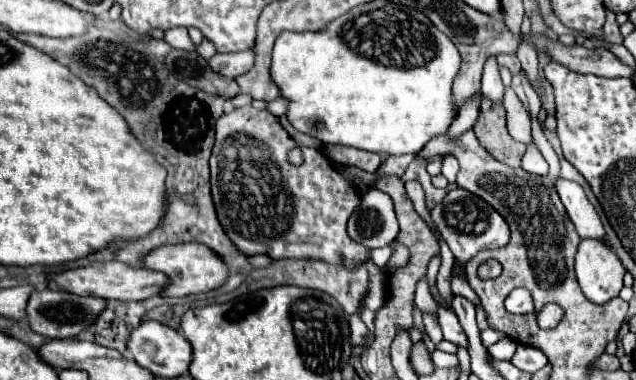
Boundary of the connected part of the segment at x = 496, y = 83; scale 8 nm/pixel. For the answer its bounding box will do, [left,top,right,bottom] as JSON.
[481,57,503,103]

